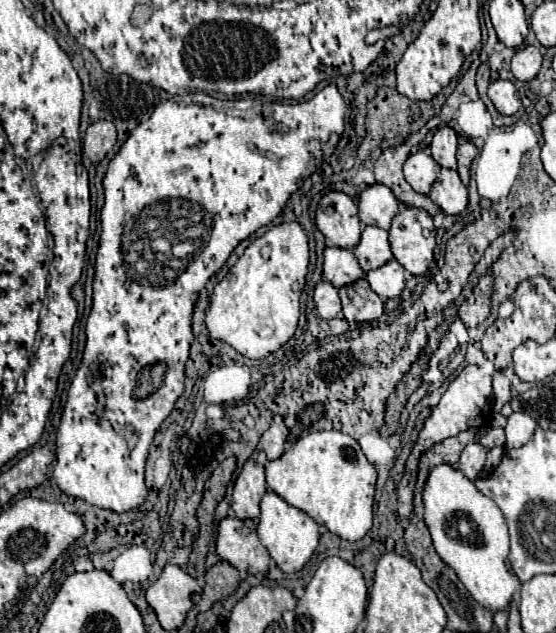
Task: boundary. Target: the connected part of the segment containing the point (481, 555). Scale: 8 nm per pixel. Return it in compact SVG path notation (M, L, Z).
M449 464L431 470L423 492L425 524L429 526L437 554L449 564L477 604L491 612L507 610L521 588L509 562L507 522L497 504L483 496L475 484Z

